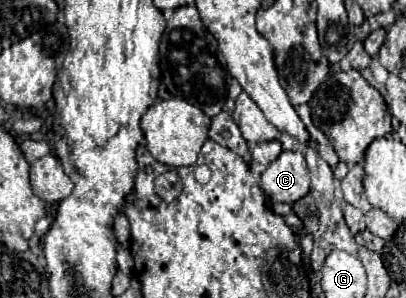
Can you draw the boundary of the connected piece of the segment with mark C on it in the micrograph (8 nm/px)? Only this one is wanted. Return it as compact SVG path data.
M282 150L280 156L260 174L260 188L272 202L292 204L308 194L310 184L306 176L306 162L300 152Z

